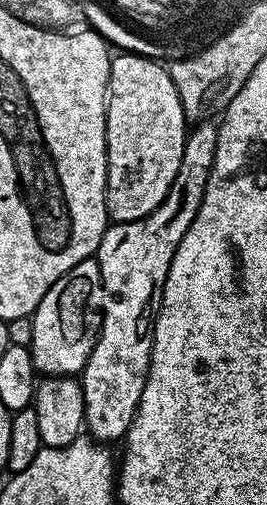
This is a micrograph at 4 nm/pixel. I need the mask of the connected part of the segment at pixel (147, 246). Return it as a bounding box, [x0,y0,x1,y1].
[79,121,218,445]

